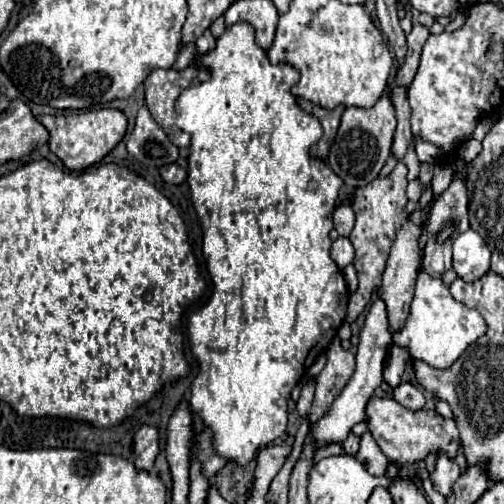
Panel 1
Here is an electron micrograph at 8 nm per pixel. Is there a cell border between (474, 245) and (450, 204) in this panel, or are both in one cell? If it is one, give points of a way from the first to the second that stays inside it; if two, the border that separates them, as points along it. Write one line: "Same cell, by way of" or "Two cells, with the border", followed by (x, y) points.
Two cells, with the border (452, 268), (453, 243), (455, 242), (455, 239), (457, 239), (457, 237), (461, 235), (461, 233), (468, 231), (470, 228)

